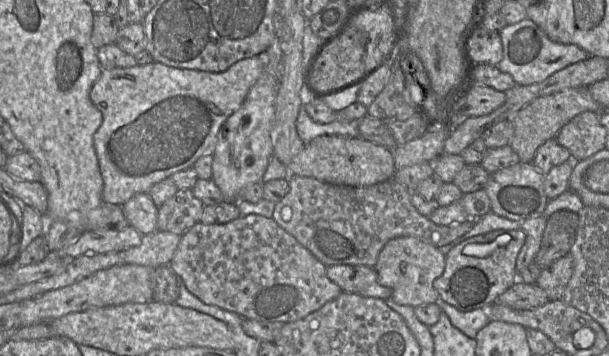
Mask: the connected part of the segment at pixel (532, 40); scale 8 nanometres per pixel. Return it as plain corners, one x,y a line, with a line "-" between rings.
528,18
516,24
507,25
499,34
503,45
503,58
497,67
500,71
510,74
516,85
540,83
555,72
590,56
577,45
552,41
537,24

